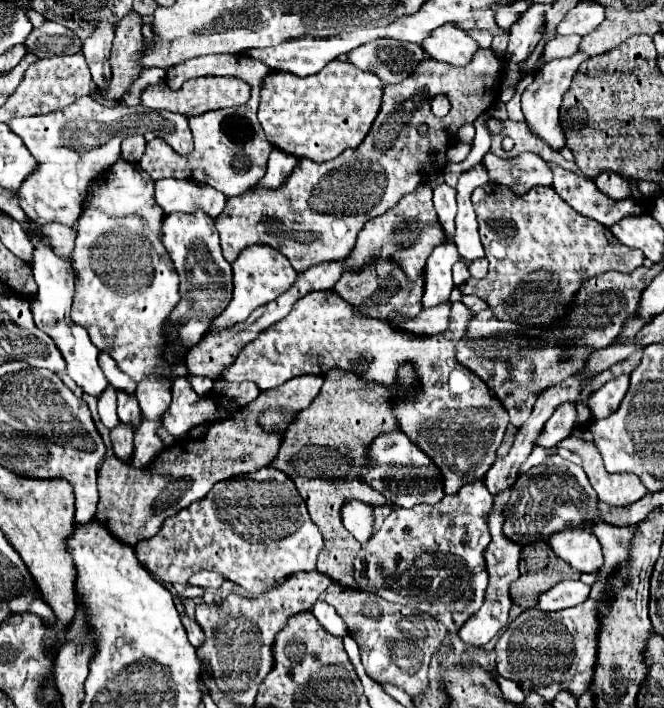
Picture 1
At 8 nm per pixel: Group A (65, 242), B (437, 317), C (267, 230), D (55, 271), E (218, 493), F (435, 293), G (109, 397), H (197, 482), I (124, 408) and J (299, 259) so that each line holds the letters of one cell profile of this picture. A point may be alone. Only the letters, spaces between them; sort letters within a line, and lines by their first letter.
A
B
C J
D
E
F
G
H
I

